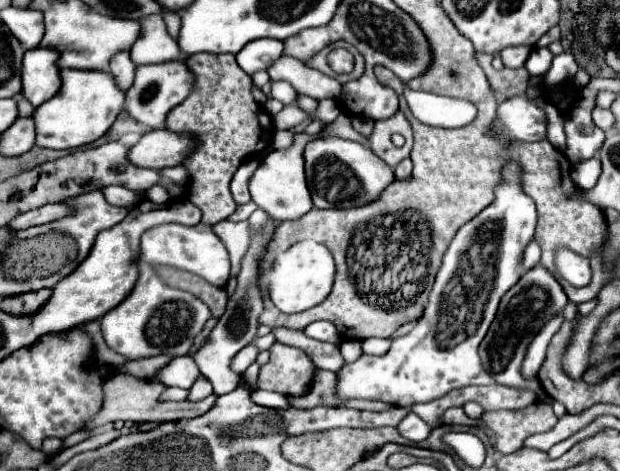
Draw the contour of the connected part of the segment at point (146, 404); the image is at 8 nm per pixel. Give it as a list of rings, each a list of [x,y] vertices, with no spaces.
[[[109,380],[103,386],[103,408],[89,420],[85,422],[83,430],[93,430],[105,424],[111,424],[115,420],[123,420],[123,422],[151,422],[151,420],[161,420],[161,422],[169,422],[169,420],[181,420],[181,418],[197,418],[203,416],[207,410],[213,408],[217,394],[209,394],[207,398],[199,400],[199,402],[163,402],[161,390],[165,388],[163,384],[155,384],[155,382],[137,382],[137,380]]]

